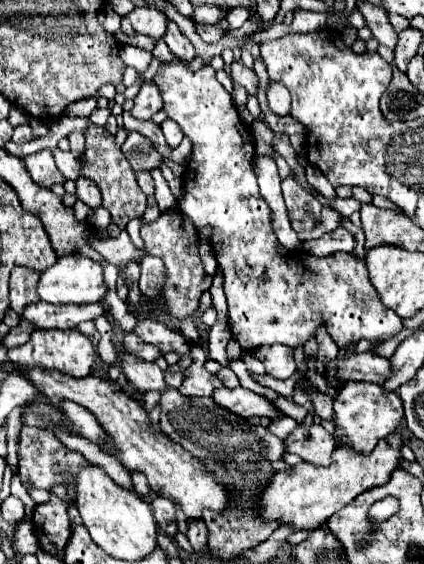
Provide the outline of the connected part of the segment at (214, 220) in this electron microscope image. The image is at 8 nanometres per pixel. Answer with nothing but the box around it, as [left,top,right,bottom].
[153,64,403,350]

